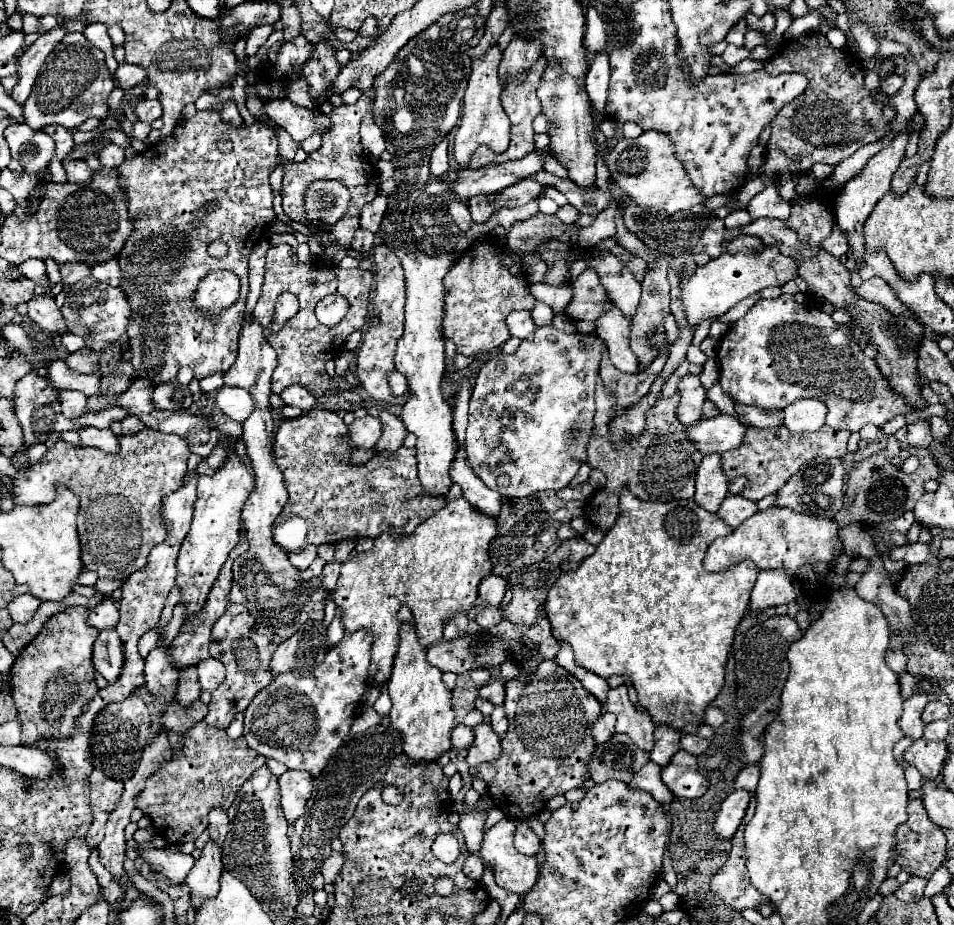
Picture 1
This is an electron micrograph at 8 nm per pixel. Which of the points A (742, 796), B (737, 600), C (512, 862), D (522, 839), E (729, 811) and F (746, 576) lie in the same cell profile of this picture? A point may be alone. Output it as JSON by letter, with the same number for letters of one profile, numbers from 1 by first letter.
{"A":1,"B":2,"C":3,"D":4,"E":1,"F":2}

